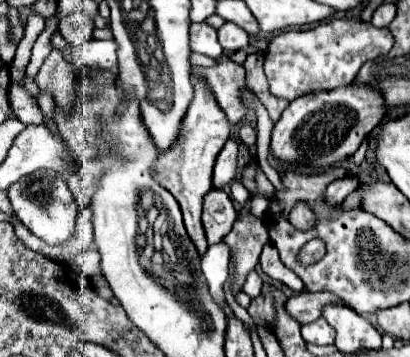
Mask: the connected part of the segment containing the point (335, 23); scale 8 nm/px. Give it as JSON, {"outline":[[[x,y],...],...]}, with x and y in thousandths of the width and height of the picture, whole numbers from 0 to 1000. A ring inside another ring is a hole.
{"outline":[[[802,53],[749,87],[690,87],[656,115],[656,143],[646,154],[646,210],[656,227],[661,266],[680,277],[700,277],[705,289],[724,272],[768,261],[768,255],[807,255],[837,238],[856,238],[880,182],[900,165],[939,154],[959,132],[959,98],[949,81],[920,81],[905,64],[885,64],[871,53]]]}

